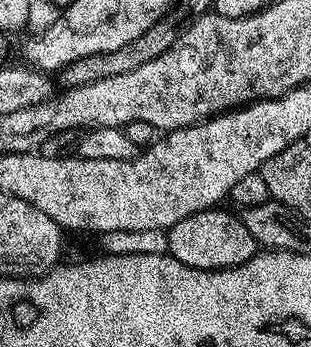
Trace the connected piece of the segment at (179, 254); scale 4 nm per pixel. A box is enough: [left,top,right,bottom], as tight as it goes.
[168,206,255,268]

